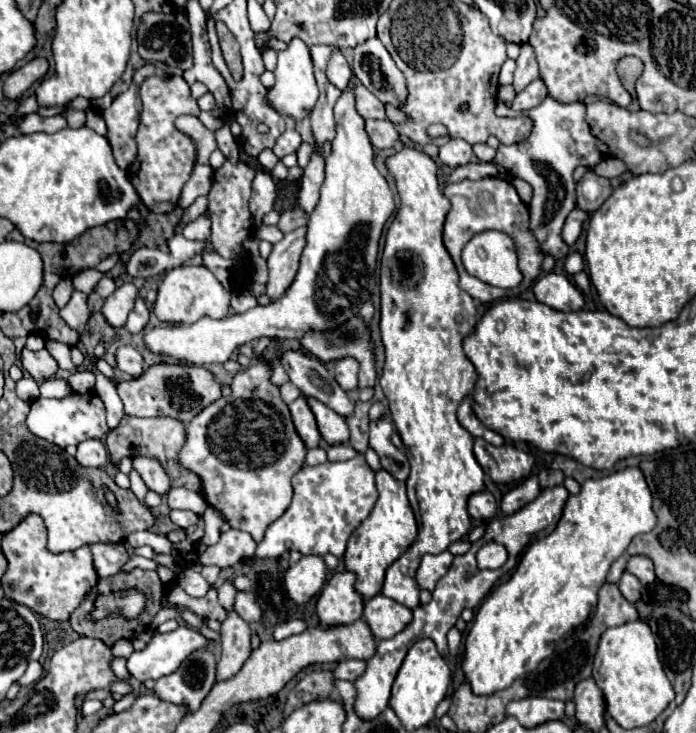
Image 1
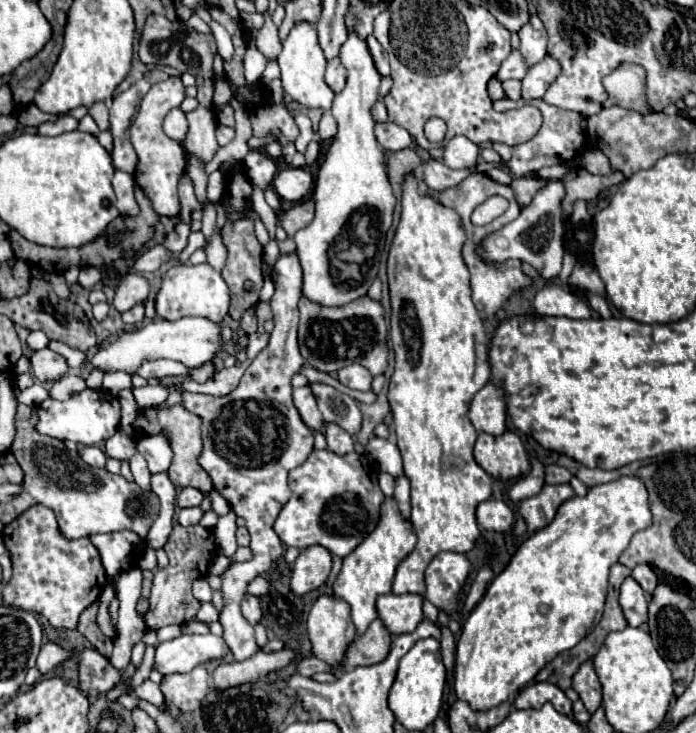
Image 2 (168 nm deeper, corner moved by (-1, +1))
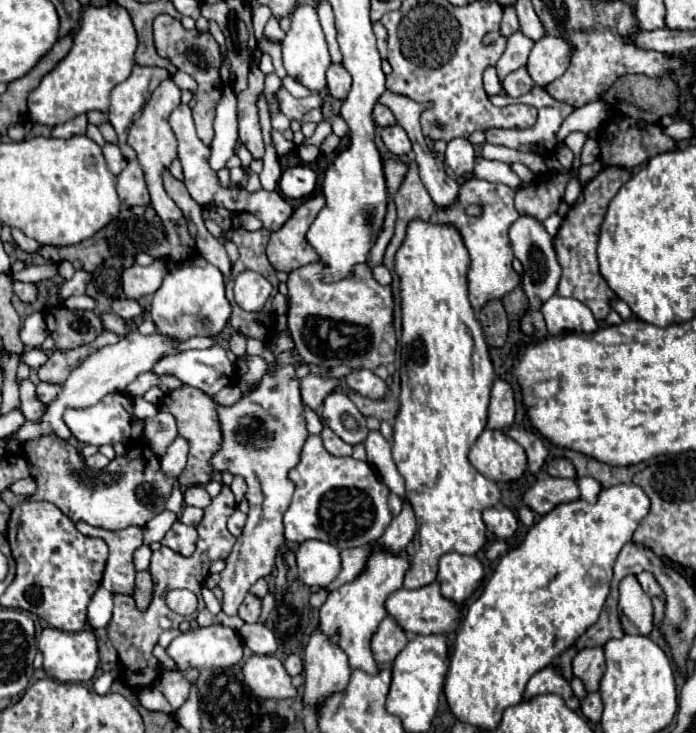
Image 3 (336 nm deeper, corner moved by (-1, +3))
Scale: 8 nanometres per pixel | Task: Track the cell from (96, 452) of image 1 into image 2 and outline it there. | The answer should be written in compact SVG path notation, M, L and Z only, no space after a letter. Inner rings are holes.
M85 446L85 448L81 448L81 458L93 468L105 468L105 460L107 460L105 452L99 446Z

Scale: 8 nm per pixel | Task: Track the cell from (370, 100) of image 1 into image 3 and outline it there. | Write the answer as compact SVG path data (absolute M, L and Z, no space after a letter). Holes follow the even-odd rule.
M377 104L375 110L373 110L373 116L375 116L375 122L379 126L393 126L395 124L395 116L389 108L385 108L383 104Z

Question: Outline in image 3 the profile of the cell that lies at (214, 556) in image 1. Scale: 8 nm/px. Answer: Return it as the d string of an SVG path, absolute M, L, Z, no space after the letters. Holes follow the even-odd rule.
M235 510L235 514L229 518L229 522L227 522L227 528L229 528L229 532L233 534L233 536L241 536L241 530L243 530L243 526L245 526L245 514L241 512L241 510Z

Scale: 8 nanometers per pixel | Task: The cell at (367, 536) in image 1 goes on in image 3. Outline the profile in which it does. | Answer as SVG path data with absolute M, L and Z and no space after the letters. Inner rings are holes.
M375 544L371 548L371 554L365 562L363 572L355 580L351 580L349 584L343 584L341 588L333 590L327 596L325 604L321 606L321 612L319 612L321 630L325 634L335 634L339 630L339 634L341 634L339 644L347 652L351 668L359 668L359 670L365 670L369 674L377 672L377 664L371 656L369 642L371 642L371 636L377 630L379 622L387 616L385 598L403 586L403 576L405 576L407 568L409 568L409 562L405 556L393 554L393 552Z

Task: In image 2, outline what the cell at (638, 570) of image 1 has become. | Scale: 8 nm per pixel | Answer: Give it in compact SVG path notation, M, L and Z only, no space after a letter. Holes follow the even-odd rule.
M639 564L639 566L633 568L633 574L631 576L641 584L641 588L647 594L647 598L651 598L653 596L653 590L657 586L657 576L655 576L653 568L649 568L647 564Z

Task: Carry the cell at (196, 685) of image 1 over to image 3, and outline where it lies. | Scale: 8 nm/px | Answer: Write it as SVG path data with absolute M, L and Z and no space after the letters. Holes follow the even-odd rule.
M167 670L161 672L159 680L155 682L155 688L163 692L163 696L169 700L169 704L177 710L191 692L191 684L199 678L199 670Z

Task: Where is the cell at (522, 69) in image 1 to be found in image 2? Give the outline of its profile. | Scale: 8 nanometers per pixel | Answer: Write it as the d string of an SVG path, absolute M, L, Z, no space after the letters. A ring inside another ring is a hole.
M537 14L529 16L529 22L519 30L521 52L529 66L537 64L547 54L547 32Z

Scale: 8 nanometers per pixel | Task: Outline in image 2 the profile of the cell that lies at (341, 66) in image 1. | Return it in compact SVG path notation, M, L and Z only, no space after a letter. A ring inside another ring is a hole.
M333 58L327 62L327 72L325 72L325 82L329 84L329 88L339 94L345 88L345 78L347 78L347 70L341 64L339 58Z

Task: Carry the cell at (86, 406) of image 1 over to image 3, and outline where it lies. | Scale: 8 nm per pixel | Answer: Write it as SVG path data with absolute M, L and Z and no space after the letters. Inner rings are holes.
M109 394L89 408L67 408L63 414L65 426L71 430L73 438L81 444L117 444L117 442L137 442L143 434L143 420L133 414L133 398L127 394Z

